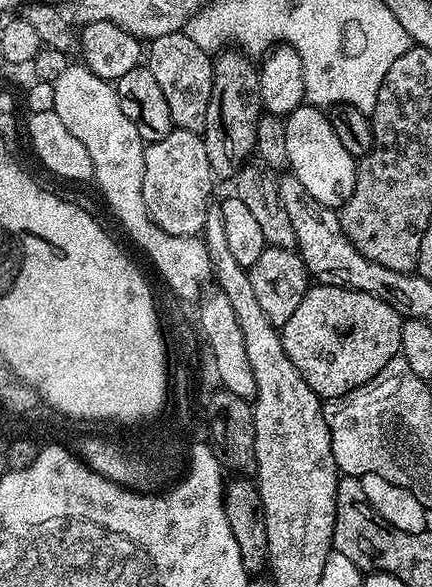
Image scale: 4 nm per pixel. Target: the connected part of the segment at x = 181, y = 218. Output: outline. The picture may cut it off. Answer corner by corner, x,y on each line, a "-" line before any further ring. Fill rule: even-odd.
173,128
163,139
150,142
144,153
143,197
154,223
167,235
195,237
205,228
211,208
215,174
202,134

